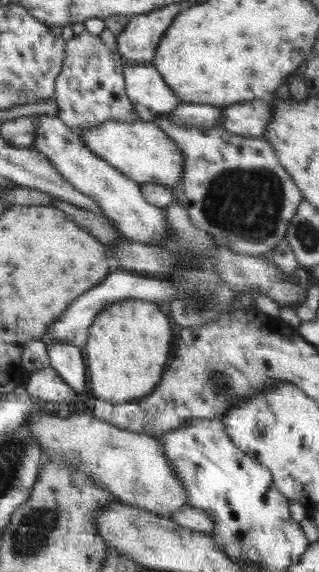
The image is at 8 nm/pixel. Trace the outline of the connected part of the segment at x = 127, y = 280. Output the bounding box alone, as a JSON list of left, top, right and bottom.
[38,270,179,347]

